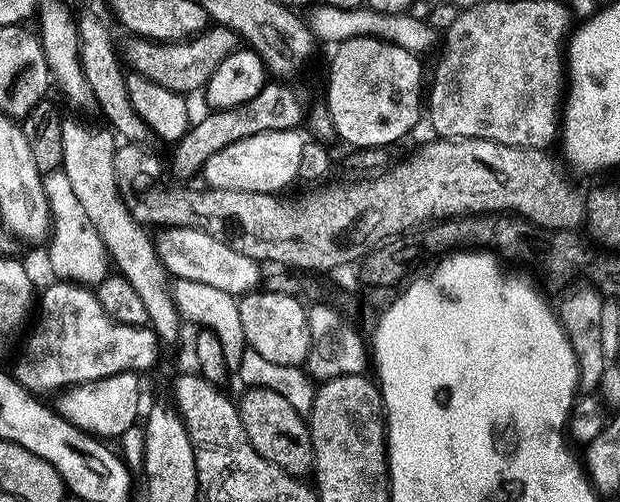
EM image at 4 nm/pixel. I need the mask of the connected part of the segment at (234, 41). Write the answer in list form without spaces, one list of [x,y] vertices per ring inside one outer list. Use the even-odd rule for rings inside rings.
[[[222,27],[208,28],[206,33],[198,37],[178,43],[160,43],[157,41],[145,41],[131,39],[127,45],[127,57],[136,74],[147,77],[153,83],[165,87],[174,93],[192,95],[198,91],[206,90],[208,83],[213,79],[217,67],[229,59],[229,55],[237,52],[241,45],[239,34],[231,29]]]

